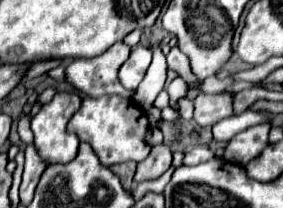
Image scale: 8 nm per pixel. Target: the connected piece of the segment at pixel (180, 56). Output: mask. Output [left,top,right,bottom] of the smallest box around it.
[167,46,200,90]

